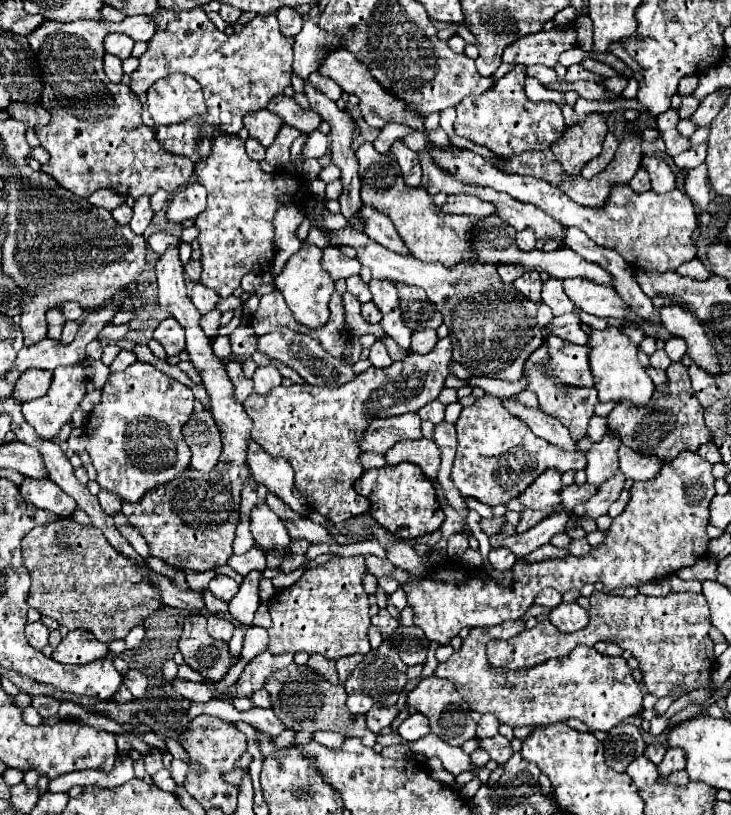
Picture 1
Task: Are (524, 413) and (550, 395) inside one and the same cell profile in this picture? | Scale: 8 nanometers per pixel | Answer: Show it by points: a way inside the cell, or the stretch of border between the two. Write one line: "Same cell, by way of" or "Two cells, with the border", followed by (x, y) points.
Two cells, with the border (538, 407), (543, 412), (558, 418), (561, 424), (569, 430), (571, 438), (576, 441)

